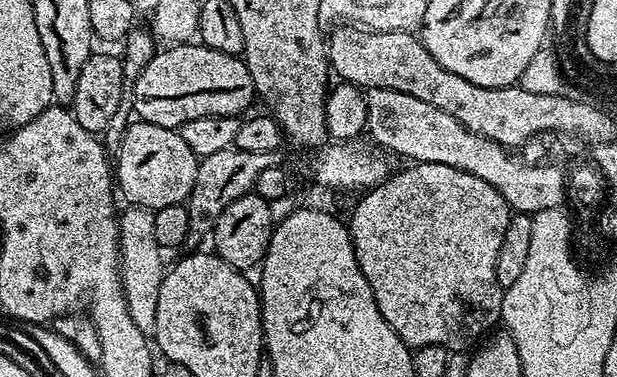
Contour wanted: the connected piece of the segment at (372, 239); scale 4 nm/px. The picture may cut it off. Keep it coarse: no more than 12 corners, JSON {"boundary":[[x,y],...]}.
{"boundary":[[465,169],[363,194],[352,246],[415,351],[501,320],[512,214]]}

